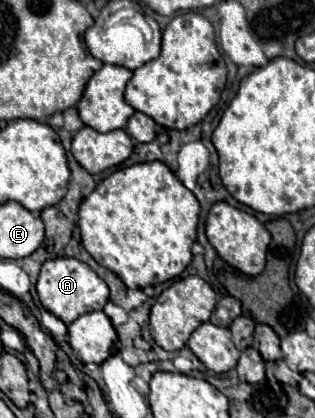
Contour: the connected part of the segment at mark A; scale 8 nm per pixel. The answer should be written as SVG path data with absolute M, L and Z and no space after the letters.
M66 256L46 260L42 264L40 274L38 274L38 282L36 282L36 290L38 290L40 304L48 312L58 316L64 324L74 322L80 314L86 314L92 310L102 310L104 304L108 302L106 282L90 266L84 266L84 262L80 262L76 258L66 258Z

